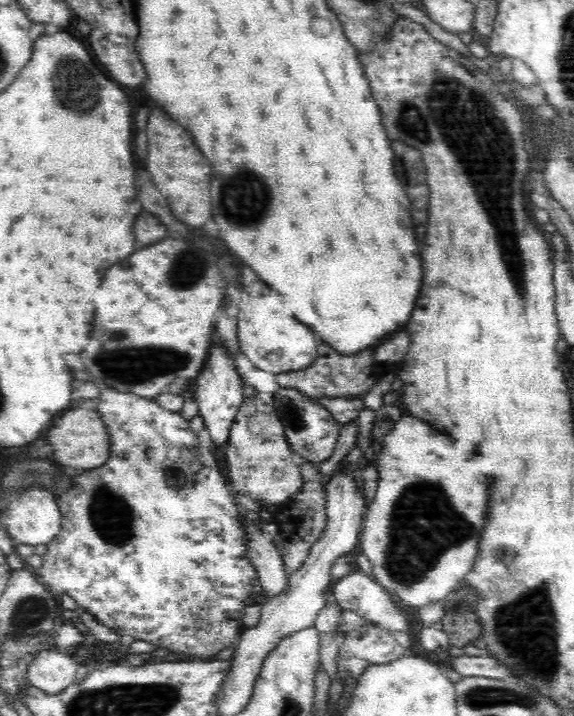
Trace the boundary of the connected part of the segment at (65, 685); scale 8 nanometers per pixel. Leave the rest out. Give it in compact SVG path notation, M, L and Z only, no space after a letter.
M44 652L30 661L27 683L48 696L65 692L76 680L76 655Z

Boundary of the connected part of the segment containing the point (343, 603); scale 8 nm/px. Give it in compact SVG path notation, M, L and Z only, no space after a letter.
M360 569L350 572L333 586L333 593L342 609L352 610L386 630L408 633L406 614L396 607L390 593L370 574Z

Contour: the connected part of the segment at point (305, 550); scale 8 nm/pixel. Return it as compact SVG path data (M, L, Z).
M302 460L300 467L305 482L301 492L289 503L280 504L278 509L273 511L274 516L272 516L272 522L278 526L278 534L272 538L272 541L278 551L282 553L284 568L288 574L301 567L310 552L310 547L322 534L327 521L325 484L321 482L324 475L319 474L318 466L314 466L312 462Z

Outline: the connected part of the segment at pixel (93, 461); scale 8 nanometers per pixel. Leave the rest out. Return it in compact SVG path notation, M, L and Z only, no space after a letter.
M68 409L60 416L60 420L52 422L52 428L49 429L48 442L54 448L54 463L60 467L72 466L90 470L102 466L110 456L111 441L108 440L107 428L95 410Z

